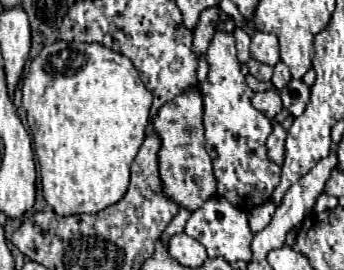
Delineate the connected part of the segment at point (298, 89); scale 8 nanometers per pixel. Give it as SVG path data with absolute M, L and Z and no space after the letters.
M291 79L281 89L281 101L283 101L283 107L289 111L289 115L299 117L305 111L305 105L309 101L309 87L303 81Z

